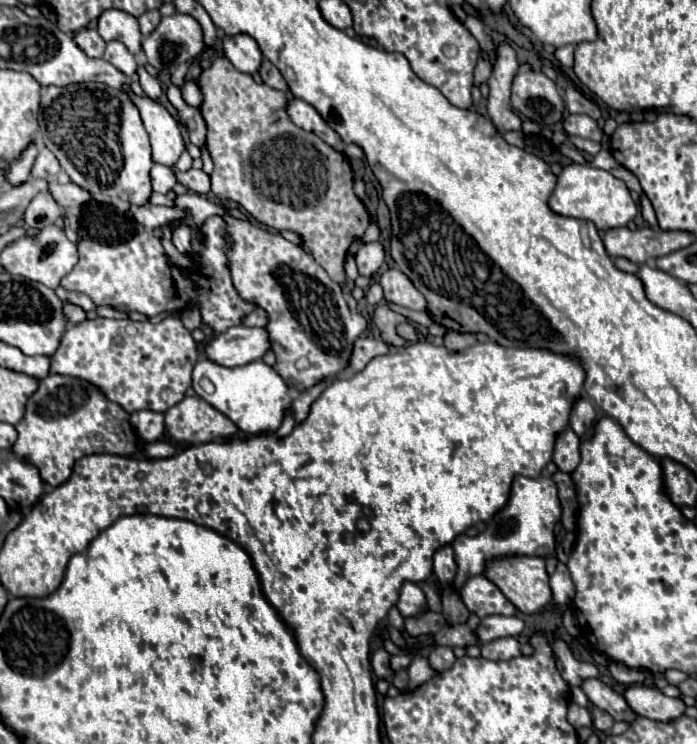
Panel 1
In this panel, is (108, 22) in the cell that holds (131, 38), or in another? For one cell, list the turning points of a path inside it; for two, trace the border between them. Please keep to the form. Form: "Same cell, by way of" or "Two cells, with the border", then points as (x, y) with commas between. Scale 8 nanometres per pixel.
Same cell, by way of (121, 28)

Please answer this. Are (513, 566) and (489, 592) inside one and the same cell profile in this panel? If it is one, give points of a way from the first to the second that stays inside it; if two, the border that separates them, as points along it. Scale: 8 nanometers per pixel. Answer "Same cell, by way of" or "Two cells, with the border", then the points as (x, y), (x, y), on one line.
Two cells, with the border (484, 575), (501, 589), (503, 595), (518, 610)

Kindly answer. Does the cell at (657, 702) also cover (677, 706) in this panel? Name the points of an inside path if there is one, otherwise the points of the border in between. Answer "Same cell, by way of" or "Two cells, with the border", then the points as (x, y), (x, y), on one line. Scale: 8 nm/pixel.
Same cell, by way of (669, 709)

